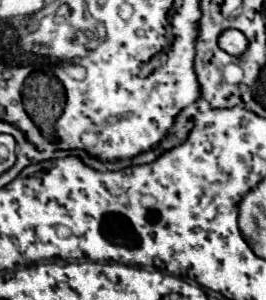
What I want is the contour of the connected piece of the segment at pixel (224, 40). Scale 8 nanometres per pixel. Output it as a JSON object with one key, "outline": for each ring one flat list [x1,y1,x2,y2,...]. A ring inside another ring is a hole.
{"outline":[[224,30,220,36,218,36,218,44,224,52,232,54,232,56,240,56,248,42,246,42,246,36,240,32,240,30]]}

